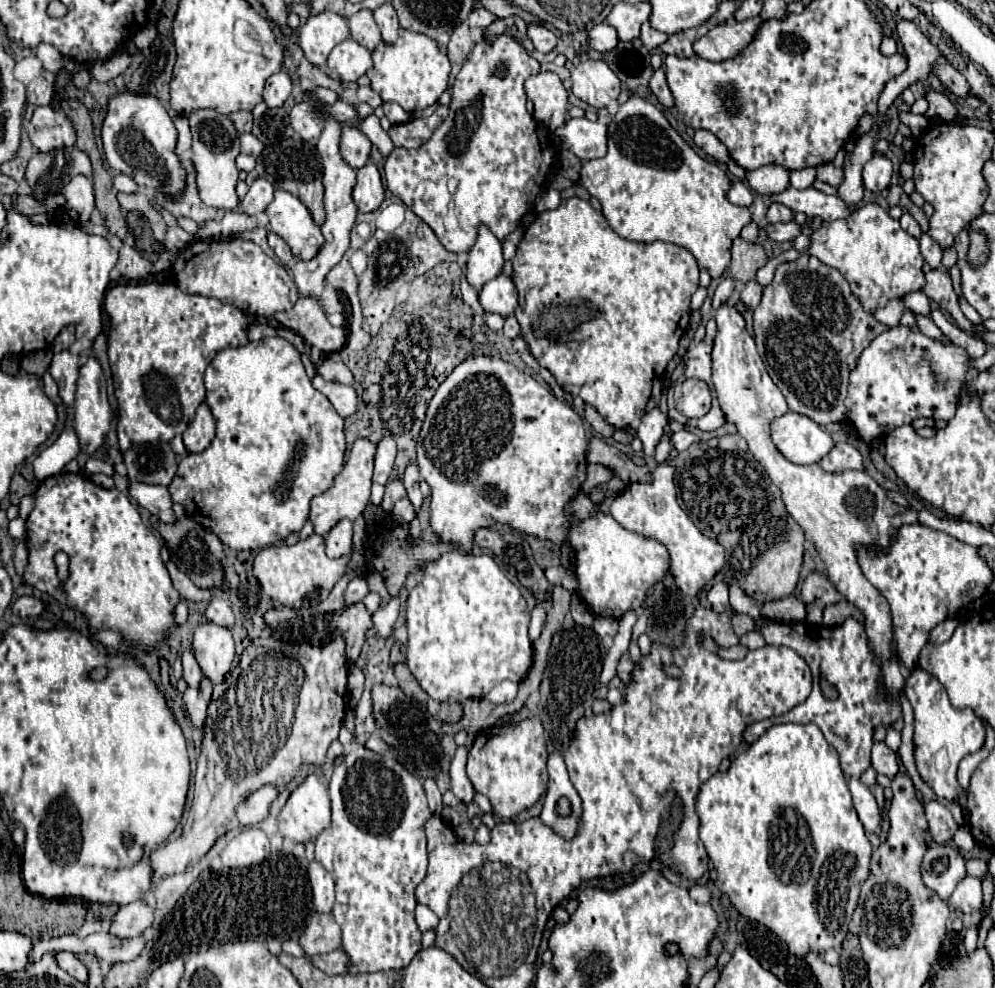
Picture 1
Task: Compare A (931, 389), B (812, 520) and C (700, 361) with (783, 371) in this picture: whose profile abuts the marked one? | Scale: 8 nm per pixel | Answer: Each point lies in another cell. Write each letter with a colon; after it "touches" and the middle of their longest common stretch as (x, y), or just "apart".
A: touches (852, 367)
B: touches (769, 375)
C: apart

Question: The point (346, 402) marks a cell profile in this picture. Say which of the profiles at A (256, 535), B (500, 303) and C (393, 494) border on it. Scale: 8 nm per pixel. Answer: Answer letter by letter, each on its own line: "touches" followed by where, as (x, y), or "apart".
A: touches (328, 400)
B: apart
C: apart

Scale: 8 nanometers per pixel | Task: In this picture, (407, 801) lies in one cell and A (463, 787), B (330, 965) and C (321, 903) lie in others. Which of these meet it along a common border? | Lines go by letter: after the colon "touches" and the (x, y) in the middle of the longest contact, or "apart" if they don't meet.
A: apart
B: touches (346, 959)
C: touches (333, 880)

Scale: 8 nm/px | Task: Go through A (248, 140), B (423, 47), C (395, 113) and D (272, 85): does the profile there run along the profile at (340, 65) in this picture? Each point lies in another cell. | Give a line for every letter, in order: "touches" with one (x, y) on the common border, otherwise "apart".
A: apart
B: touches (372, 62)
C: apart
D: apart

